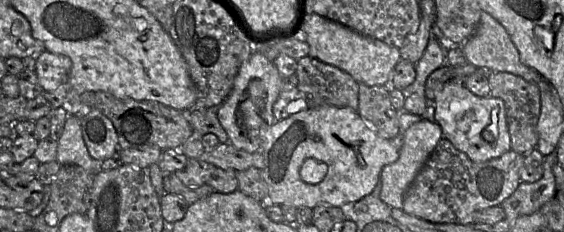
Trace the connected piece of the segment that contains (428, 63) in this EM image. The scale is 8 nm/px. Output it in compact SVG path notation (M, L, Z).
M436 31L436 37L432 36L423 56L415 64L416 78L414 82L403 90L407 97L411 94L425 96L426 80L433 71L446 65L449 47L448 40Z

